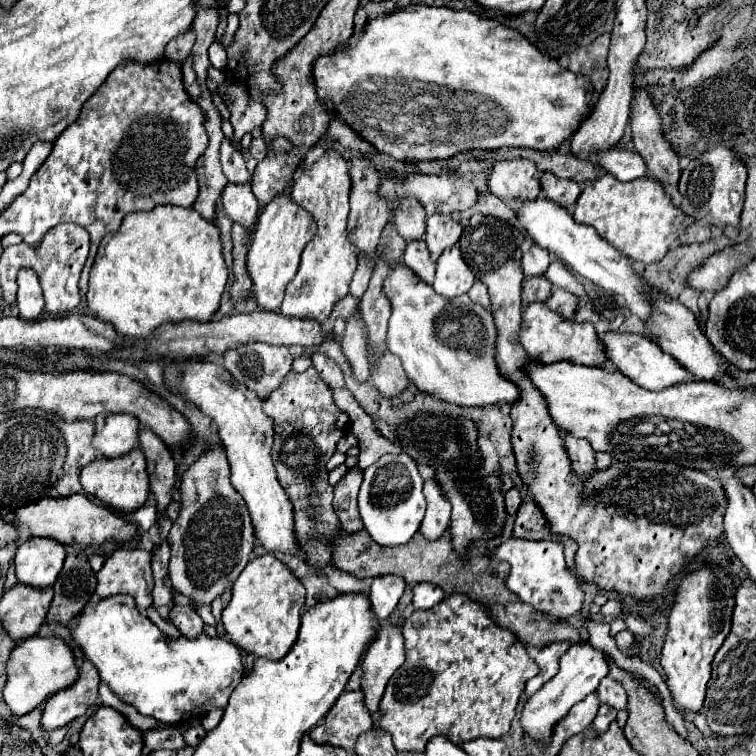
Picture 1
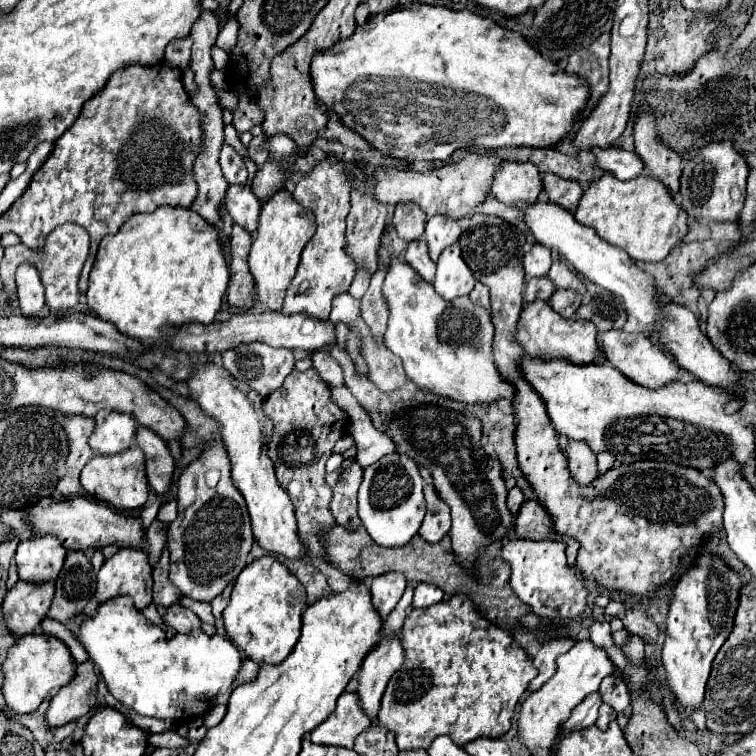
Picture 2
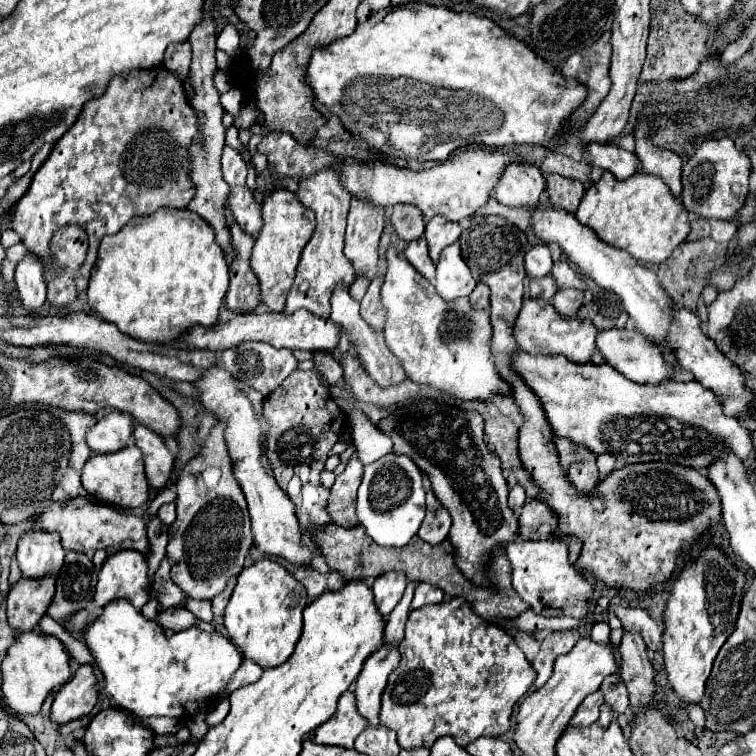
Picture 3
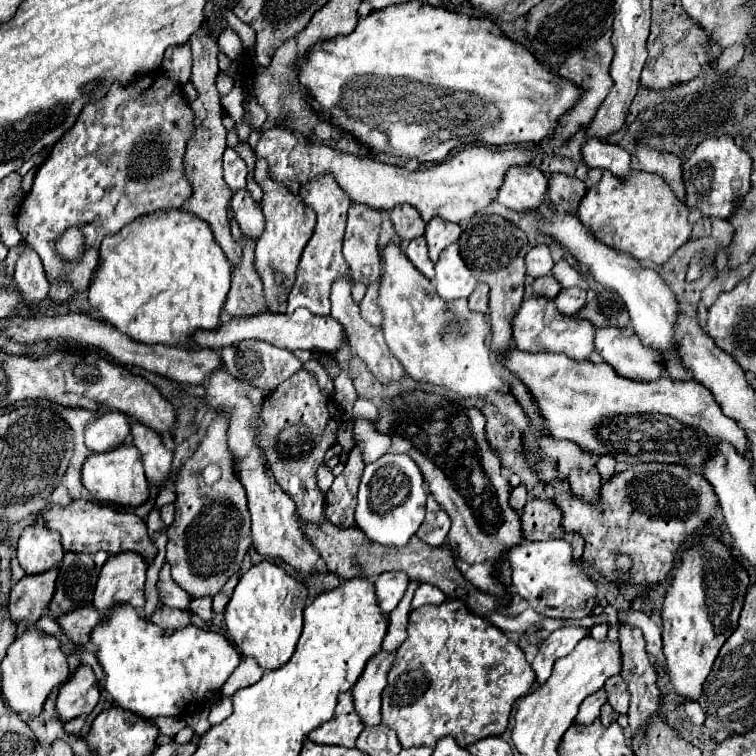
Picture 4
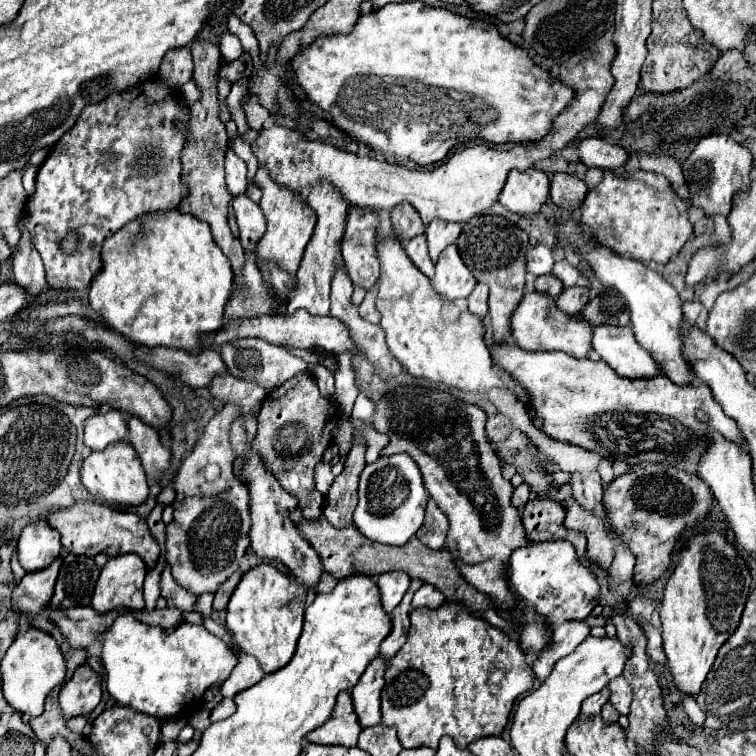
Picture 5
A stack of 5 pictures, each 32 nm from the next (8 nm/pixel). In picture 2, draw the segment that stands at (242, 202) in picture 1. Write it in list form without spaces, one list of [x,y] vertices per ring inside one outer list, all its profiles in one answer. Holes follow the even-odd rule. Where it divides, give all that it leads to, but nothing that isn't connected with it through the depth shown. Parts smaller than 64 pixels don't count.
[[[248,184],[244,186],[230,186],[226,200],[224,200],[230,216],[236,224],[240,224],[246,232],[258,230],[258,216],[260,216],[260,202],[250,190]]]

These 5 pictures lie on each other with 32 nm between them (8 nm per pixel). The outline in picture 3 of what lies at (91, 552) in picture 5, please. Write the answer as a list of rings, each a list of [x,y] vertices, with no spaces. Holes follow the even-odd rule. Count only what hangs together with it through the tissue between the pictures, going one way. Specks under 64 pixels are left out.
[[[72,498],[68,504],[46,500],[40,508],[40,528],[46,532],[58,532],[62,546],[74,552],[96,552],[96,550],[136,550],[144,556],[150,554],[150,542],[146,536],[146,522],[140,516],[118,512],[108,504],[96,504],[88,498]]]

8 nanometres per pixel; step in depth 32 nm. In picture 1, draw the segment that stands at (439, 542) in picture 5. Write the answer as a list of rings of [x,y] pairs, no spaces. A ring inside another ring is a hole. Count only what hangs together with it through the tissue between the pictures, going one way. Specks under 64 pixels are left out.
[[[434,480],[424,482],[424,496],[428,502],[428,510],[422,520],[420,532],[428,540],[438,540],[450,526],[450,504],[442,496],[440,486]]]

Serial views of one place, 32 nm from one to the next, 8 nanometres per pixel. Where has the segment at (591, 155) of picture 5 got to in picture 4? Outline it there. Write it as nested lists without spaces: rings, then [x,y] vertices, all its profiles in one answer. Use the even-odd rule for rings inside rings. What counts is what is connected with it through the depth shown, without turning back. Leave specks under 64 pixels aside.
[[[588,138],[582,148],[580,148],[582,160],[588,168],[600,168],[600,170],[610,170],[616,176],[626,176],[630,172],[630,152],[626,152],[620,146],[608,144],[606,140],[598,138]]]

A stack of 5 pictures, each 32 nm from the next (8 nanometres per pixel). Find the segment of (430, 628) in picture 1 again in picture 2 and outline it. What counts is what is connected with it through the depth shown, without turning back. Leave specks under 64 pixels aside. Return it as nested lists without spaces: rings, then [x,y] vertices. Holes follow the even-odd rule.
[[[452,596],[434,606],[412,610],[402,630],[404,664],[392,674],[382,696],[378,724],[396,734],[400,750],[428,748],[434,738],[446,734],[458,746],[464,746],[480,736],[500,738],[510,730],[514,706],[528,690],[530,680],[538,674],[526,652],[514,642],[512,634],[476,612],[466,596]]]

